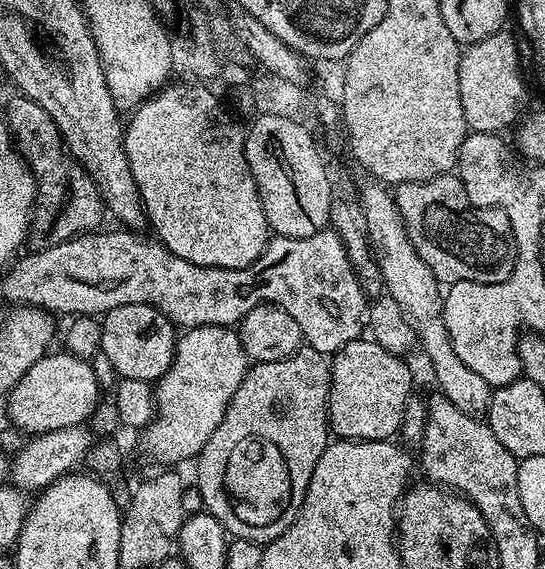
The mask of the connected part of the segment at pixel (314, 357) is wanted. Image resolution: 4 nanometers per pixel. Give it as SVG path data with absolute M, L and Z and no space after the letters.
M301 346L292 356L278 362L253 363L242 378L242 386L234 390L218 430L210 434L210 442L195 457L196 488L200 491L203 511L218 518L229 537L253 540L258 545L278 538L294 522L310 486L310 474L318 466L318 458L328 449L328 394L330 388L329 361L325 353Z

